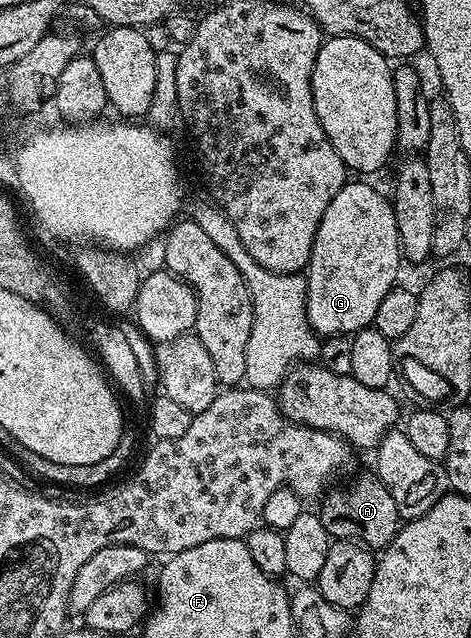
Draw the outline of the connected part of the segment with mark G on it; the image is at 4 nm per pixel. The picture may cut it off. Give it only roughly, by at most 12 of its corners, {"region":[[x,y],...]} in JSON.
{"region":[[347,181],[304,271],[319,336],[374,325],[404,262],[391,199]]}

